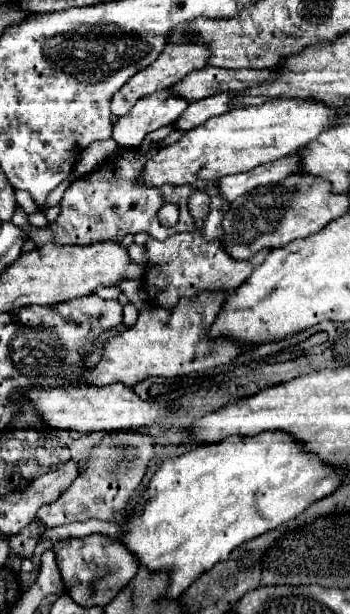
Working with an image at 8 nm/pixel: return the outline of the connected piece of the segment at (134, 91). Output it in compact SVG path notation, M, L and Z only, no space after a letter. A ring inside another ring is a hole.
M169 44L169 46L165 46L165 50L161 52L161 56L157 56L155 62L151 62L145 70L139 70L133 78L129 78L129 82L125 82L125 86L121 86L121 90L117 90L117 94L113 94L111 112L115 116L127 114L139 98L143 98L143 96L147 96L155 90L165 90L165 88L173 86L175 82L183 80L189 72L205 68L207 66L207 56L209 56L209 48L197 46L197 44L179 44L179 46Z

